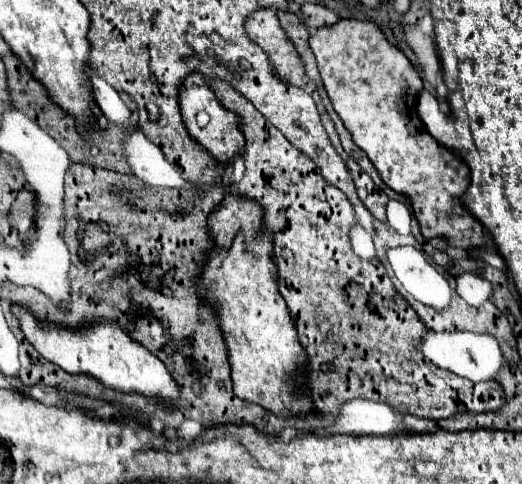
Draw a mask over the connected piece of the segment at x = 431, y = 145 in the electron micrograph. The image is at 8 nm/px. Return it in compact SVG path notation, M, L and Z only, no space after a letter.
M341 18L335 26L319 28L311 36L309 44L317 58L319 72L335 112L343 120L345 128L353 134L355 144L369 156L381 180L393 192L409 198L413 214L421 226L421 234L427 240L447 238L449 246L465 252L485 246L487 238L483 234L483 226L479 226L479 222L461 204L461 196L469 188L469 168L453 150L449 152L447 148L439 146L439 142L425 130L421 118L417 116L417 96L423 90L423 82L407 56L397 50L373 22L351 18Z

